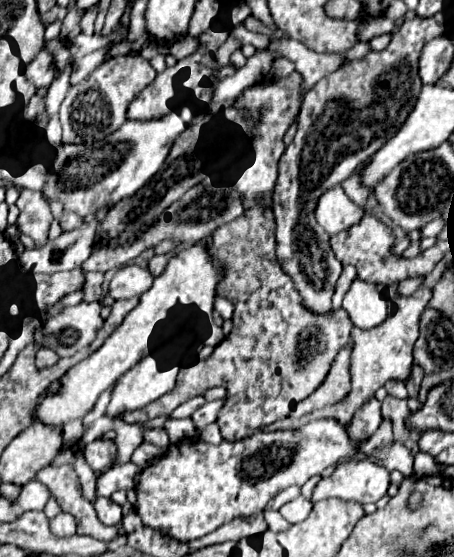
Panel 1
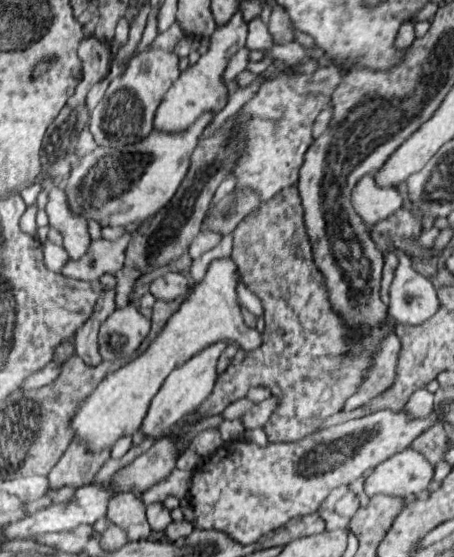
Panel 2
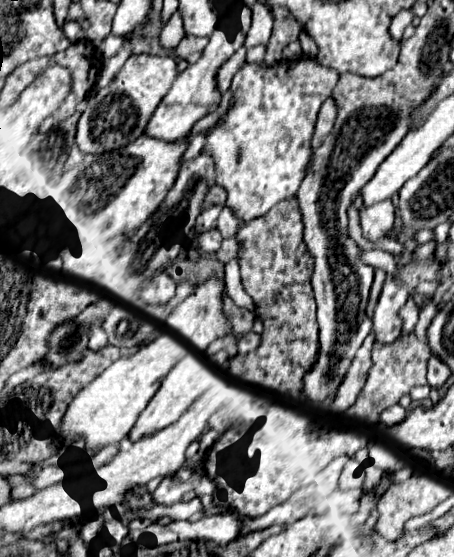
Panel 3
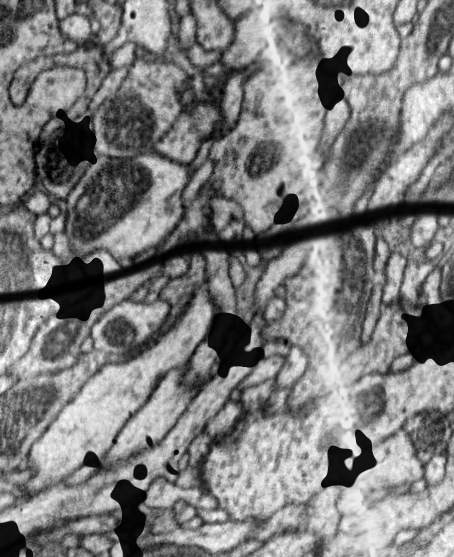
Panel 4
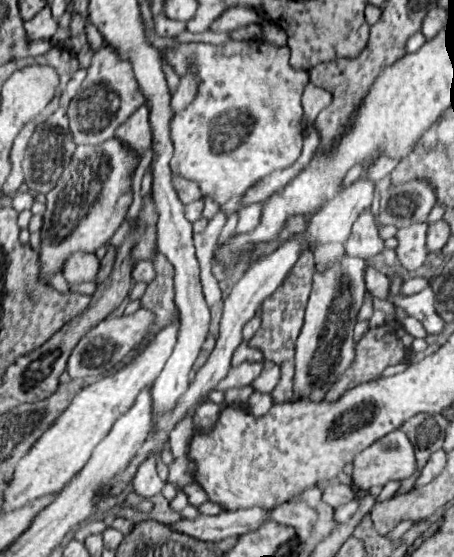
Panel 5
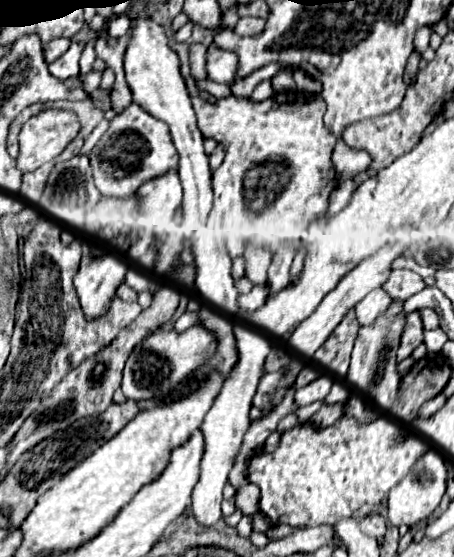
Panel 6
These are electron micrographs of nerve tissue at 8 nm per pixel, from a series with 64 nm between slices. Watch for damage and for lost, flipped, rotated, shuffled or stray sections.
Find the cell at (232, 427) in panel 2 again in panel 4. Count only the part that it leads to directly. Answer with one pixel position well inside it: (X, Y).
(255, 397)

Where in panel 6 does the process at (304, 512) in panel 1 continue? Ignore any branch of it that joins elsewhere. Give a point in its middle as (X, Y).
(375, 527)

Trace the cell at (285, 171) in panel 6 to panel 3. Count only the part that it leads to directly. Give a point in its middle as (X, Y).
(259, 154)

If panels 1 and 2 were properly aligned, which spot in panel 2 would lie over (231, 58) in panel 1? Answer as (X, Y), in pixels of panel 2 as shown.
(249, 61)

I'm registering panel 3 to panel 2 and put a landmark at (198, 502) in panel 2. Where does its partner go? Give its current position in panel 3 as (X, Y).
(207, 482)

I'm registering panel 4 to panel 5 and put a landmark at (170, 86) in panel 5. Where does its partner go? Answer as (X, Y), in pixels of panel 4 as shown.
(209, 114)

